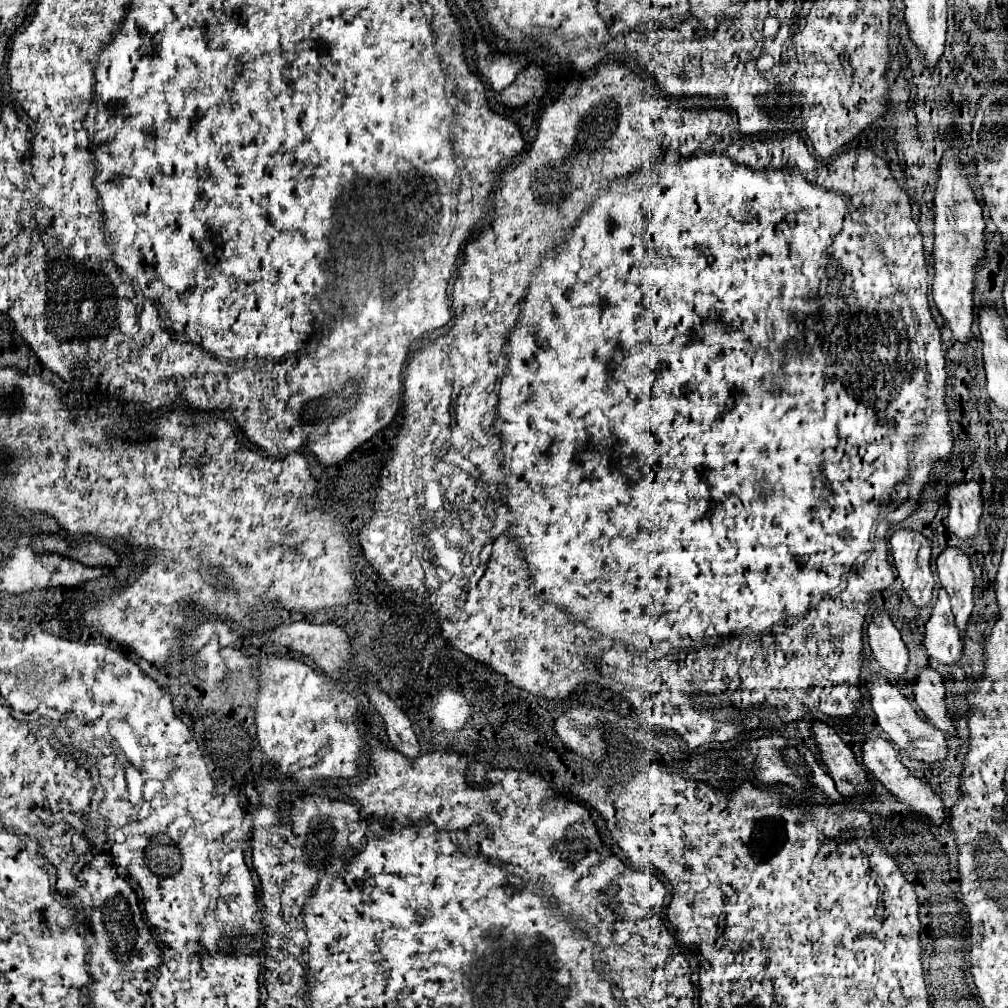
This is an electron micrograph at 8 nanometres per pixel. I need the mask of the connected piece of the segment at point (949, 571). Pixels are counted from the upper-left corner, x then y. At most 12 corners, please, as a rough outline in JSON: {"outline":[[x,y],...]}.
{"outline":[[958,546],[936,558],[940,584],[964,634],[974,608],[970,558]]}

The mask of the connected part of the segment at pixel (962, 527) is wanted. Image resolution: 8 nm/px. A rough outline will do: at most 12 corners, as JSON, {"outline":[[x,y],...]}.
{"outline":[[948,484],[950,532],[970,538],[982,516],[980,484]]}

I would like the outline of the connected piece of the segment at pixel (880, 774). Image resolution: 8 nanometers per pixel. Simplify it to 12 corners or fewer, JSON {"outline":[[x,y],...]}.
{"outline":[[882,736],[860,746],[866,770],[910,812],[942,824],[944,804]]}

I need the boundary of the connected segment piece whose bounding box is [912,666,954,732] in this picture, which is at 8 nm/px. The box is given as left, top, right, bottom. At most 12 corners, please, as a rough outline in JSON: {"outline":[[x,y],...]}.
{"outline":[[932,666],[912,682],[916,706],[944,732],[954,732],[942,676]]}

